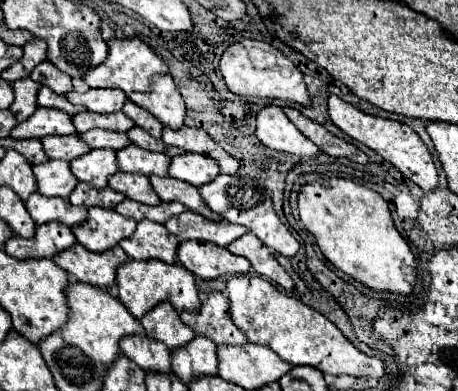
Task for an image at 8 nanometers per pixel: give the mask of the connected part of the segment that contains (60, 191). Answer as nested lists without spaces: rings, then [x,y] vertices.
[[[48,160],[44,164],[32,166],[38,192],[44,196],[58,196],[58,198],[68,198],[78,180],[72,176],[68,162],[64,160]]]

